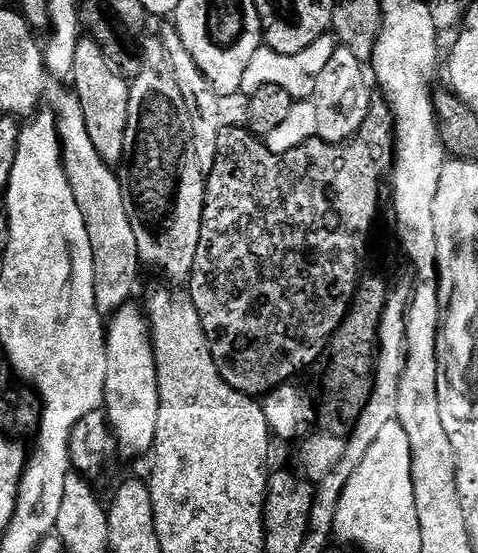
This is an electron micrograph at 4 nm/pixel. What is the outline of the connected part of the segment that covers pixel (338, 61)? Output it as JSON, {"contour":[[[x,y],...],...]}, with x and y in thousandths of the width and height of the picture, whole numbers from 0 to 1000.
{"contour":[[[705,81],[699,101],[690,101],[682,123],[674,123],[674,132],[665,136],[665,152],[649,179],[657,195],[665,195],[661,248],[674,251],[676,257],[705,260],[738,250],[749,239],[749,231],[757,231],[778,193],[782,172],[778,172],[776,161],[780,163],[780,157],[774,154],[772,136],[766,132],[764,114],[753,112],[749,101],[741,101],[741,94],[732,94],[732,87]]]}

